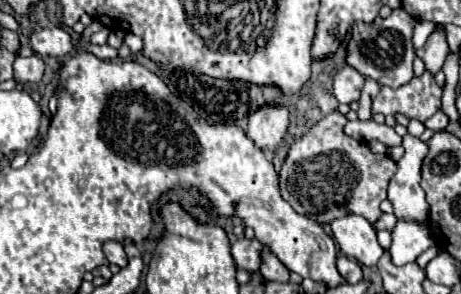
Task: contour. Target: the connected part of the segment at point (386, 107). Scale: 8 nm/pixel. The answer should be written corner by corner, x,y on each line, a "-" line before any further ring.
426,70
422,76
414,76
400,88
382,86
372,102
372,114
404,114
406,118
424,122
440,110
440,98
442,88

